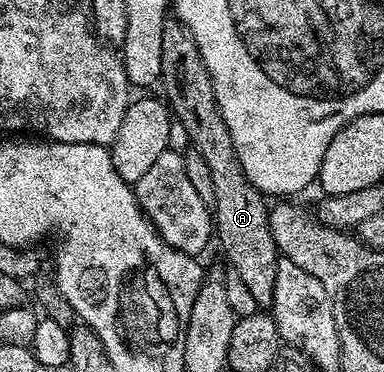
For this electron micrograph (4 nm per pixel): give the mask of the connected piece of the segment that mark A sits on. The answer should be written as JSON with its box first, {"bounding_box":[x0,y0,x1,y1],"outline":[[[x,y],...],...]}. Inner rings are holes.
{"bounding_box":[160,16,282,307],"outline":[[[172,16],[165,20],[162,32],[160,82],[164,86],[163,97],[175,121],[180,122],[188,133],[191,149],[206,156],[210,177],[214,180],[214,204],[210,208],[214,215],[214,234],[217,239],[220,237],[220,246],[228,257],[227,265],[238,272],[238,276],[242,276],[257,307],[271,307],[274,276],[282,255],[268,227],[269,203],[264,203],[267,202],[265,195],[254,189],[242,172],[240,158],[234,152],[234,140],[230,140],[230,128],[226,128],[226,120],[222,120],[222,112],[214,96],[212,77],[210,72],[206,72],[206,64],[202,64],[198,44],[194,44],[187,28]]]}

